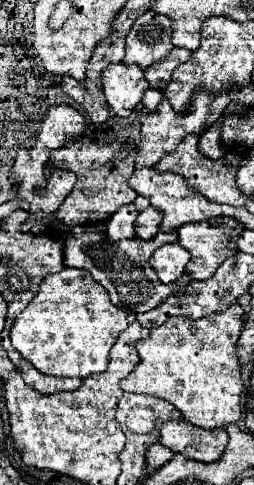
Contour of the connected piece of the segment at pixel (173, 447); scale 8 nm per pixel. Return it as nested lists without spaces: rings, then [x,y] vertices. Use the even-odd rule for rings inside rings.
[[[184,417],[166,421],[160,429],[160,443],[164,443],[170,451],[180,453],[188,459],[212,463],[222,457],[228,445],[226,427],[194,427]]]

